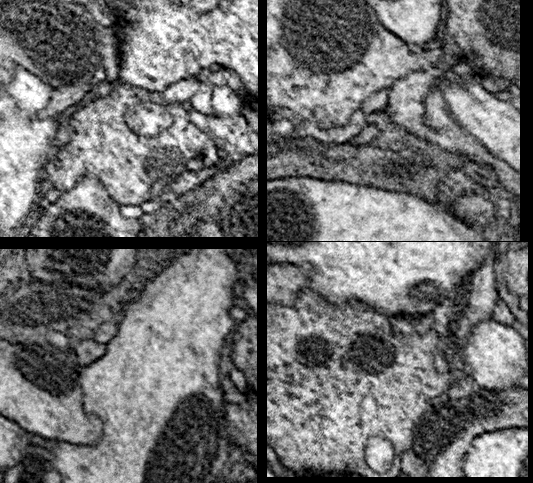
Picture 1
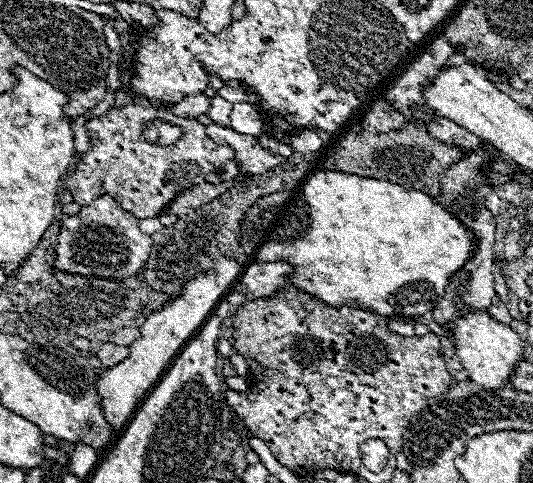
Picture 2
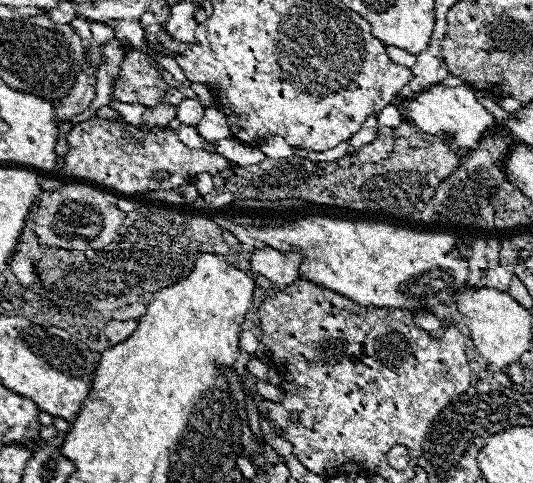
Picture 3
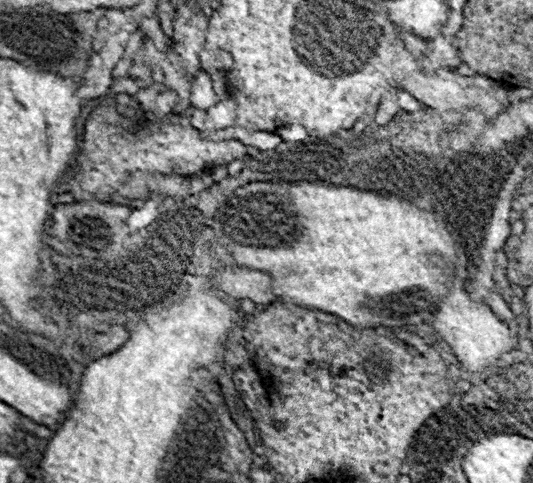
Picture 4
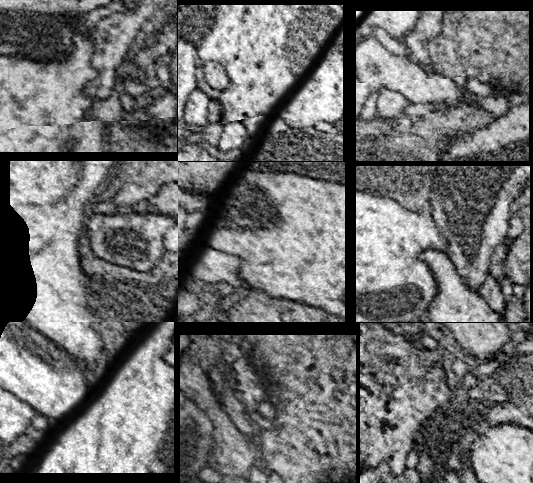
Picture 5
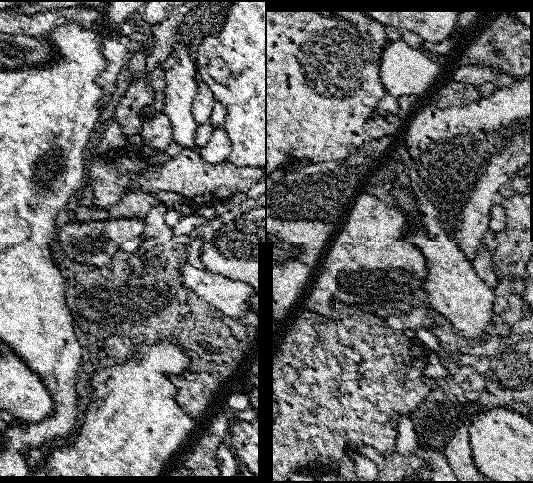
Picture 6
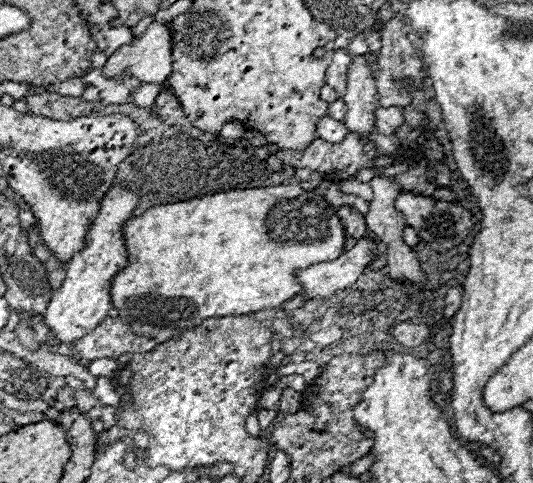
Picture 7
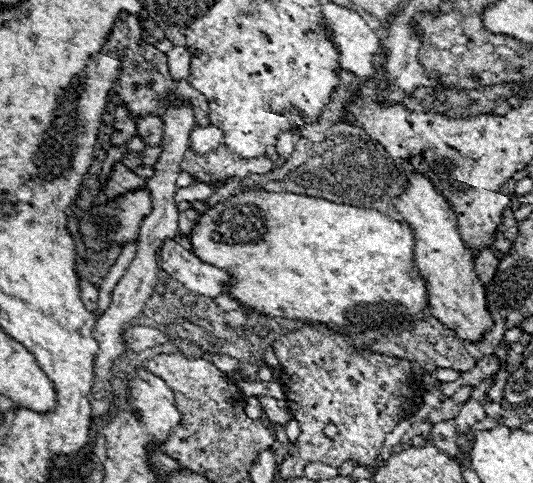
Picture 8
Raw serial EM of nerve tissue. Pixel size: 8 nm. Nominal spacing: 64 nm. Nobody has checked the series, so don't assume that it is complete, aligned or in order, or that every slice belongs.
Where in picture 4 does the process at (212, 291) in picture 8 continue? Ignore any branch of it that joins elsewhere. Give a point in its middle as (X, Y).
(241, 283)

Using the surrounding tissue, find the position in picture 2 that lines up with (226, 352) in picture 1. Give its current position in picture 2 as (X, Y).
(226, 336)

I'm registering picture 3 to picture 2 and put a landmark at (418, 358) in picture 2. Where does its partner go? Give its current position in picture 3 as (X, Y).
(442, 351)

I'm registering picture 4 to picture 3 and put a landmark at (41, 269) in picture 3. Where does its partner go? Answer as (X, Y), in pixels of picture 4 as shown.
(26, 278)

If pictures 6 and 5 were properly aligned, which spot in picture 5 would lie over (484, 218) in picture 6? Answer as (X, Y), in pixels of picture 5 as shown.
(497, 225)

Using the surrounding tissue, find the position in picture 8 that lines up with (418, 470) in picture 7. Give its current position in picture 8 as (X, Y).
(126, 474)

